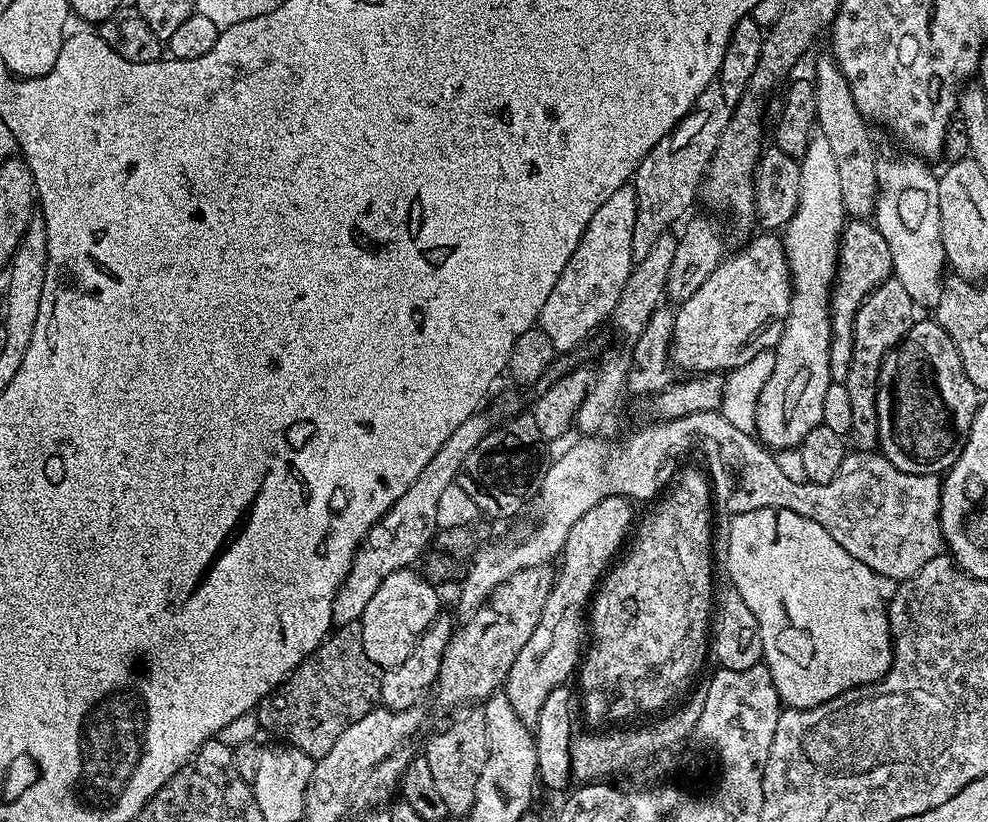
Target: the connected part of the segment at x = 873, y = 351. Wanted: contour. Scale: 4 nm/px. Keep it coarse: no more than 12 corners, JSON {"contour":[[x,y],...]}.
{"contour":[[889,278],[862,302],[843,380],[857,453],[879,453],[884,359],[918,319]]}

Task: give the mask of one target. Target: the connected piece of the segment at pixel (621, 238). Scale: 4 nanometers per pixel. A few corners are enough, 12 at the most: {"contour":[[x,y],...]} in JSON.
{"contour":[[635,187],[614,190],[558,274],[538,326],[572,352],[632,273]]}

